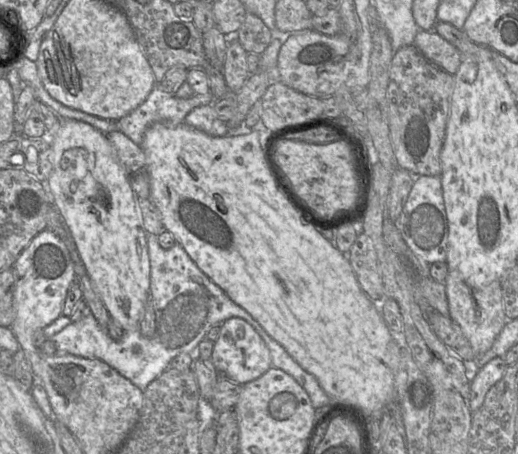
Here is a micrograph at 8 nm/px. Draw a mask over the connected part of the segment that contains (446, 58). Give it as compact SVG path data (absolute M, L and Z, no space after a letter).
M419 30L414 45L436 67L451 75L457 73L462 63L461 53L435 30Z

